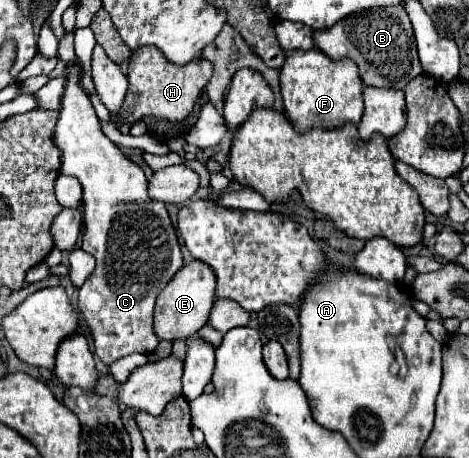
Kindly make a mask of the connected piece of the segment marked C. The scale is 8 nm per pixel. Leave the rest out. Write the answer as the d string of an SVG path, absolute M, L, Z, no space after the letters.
M76 62L68 64L66 74L68 82L54 142L62 150L60 172L78 178L84 188L86 230L82 236L82 250L96 258L94 272L78 290L78 308L92 332L98 358L110 364L134 352L152 354L156 350L160 340L152 330L154 302L182 268L182 254L166 206L148 196L148 178L144 170L126 158L100 130L90 98L78 82L80 66Z

